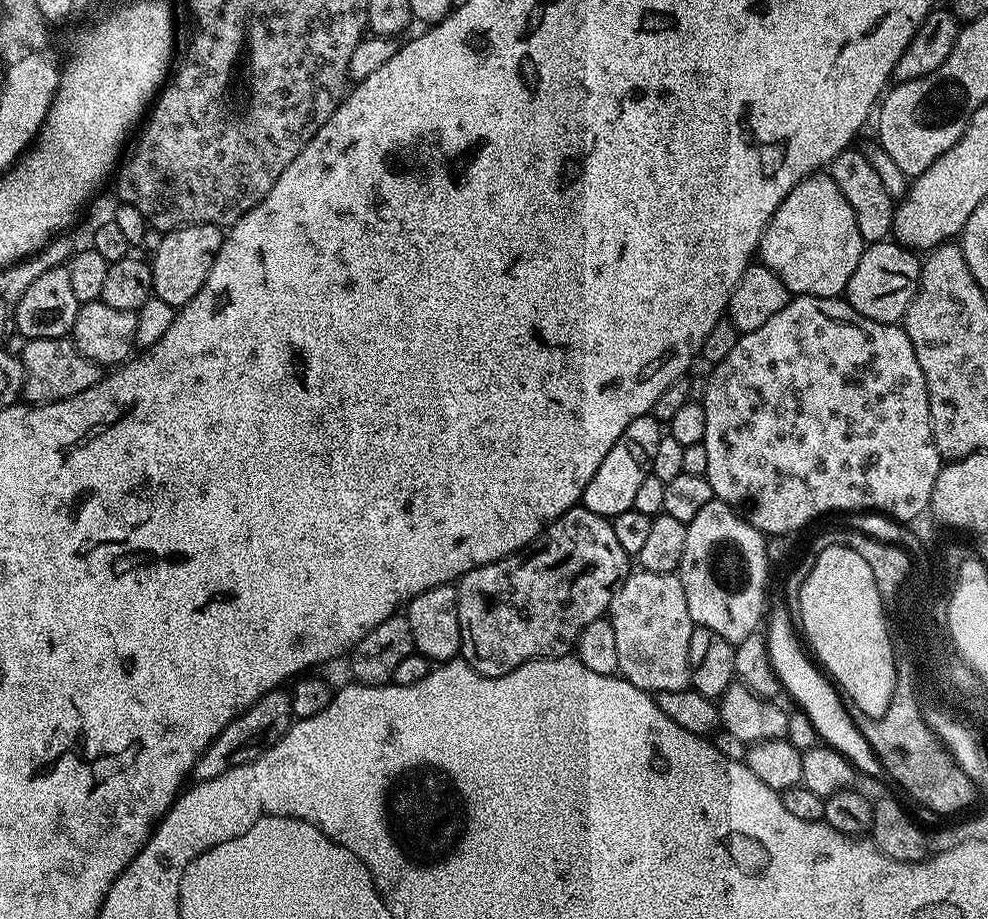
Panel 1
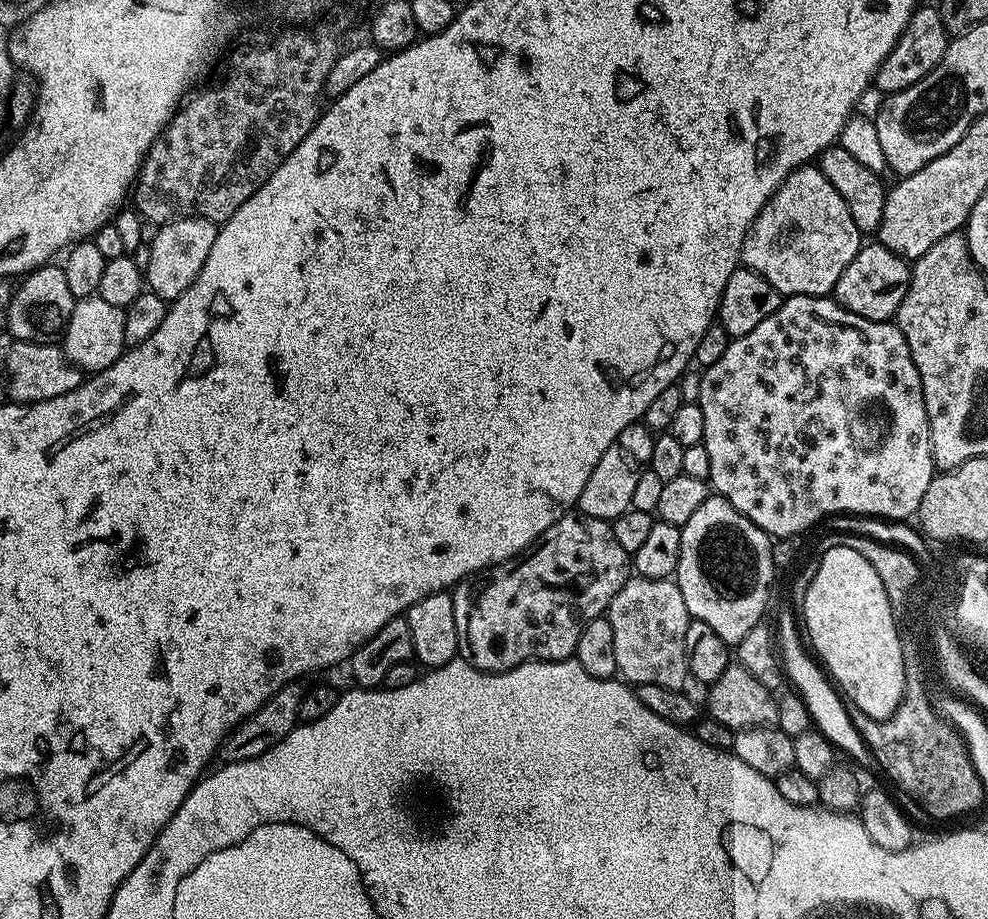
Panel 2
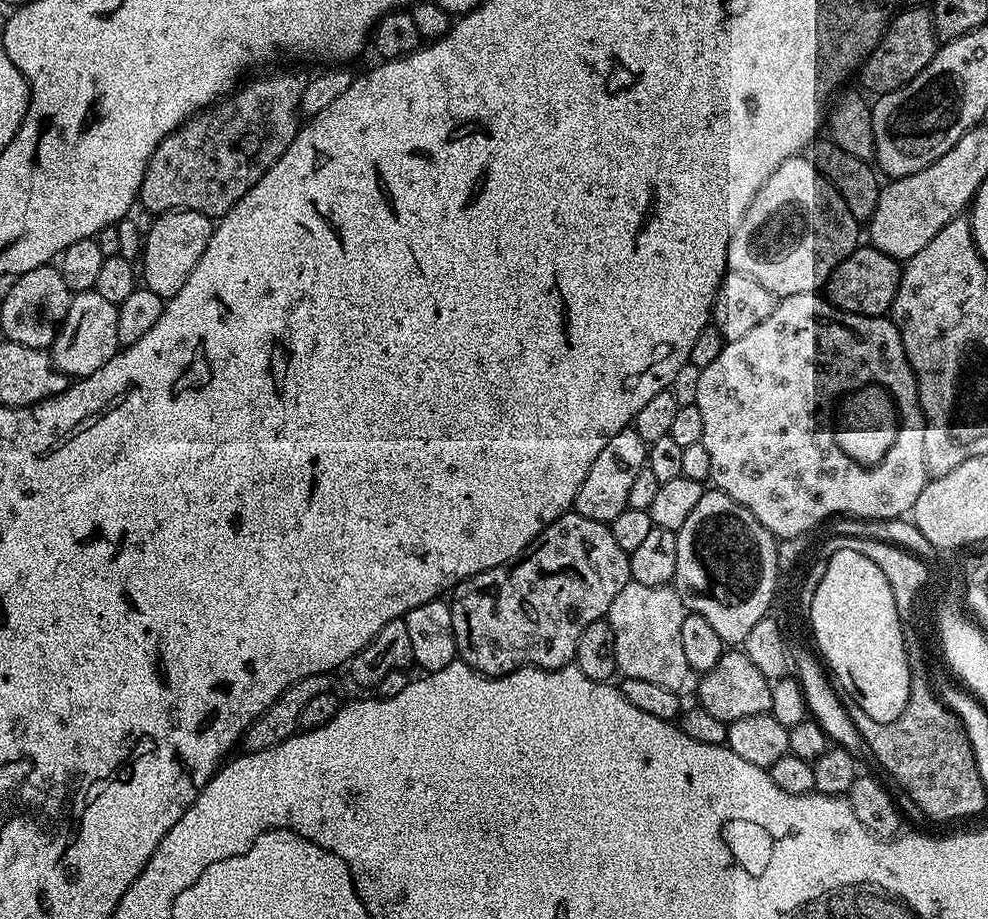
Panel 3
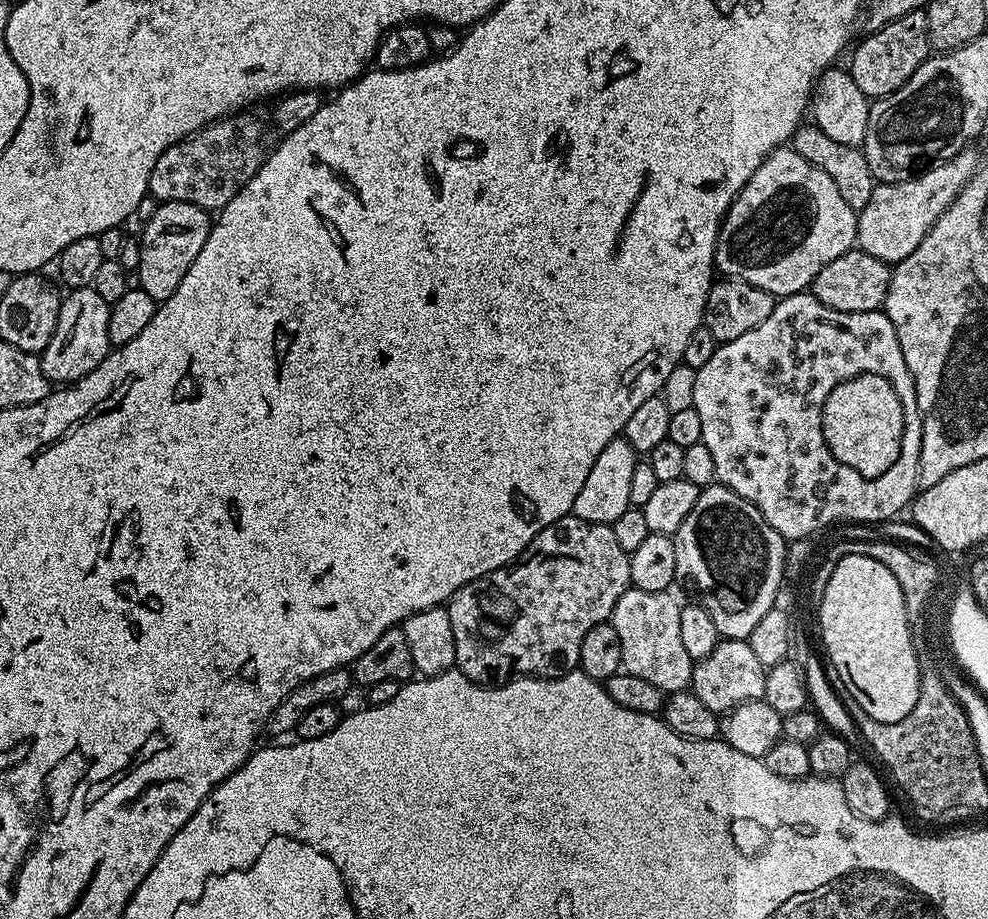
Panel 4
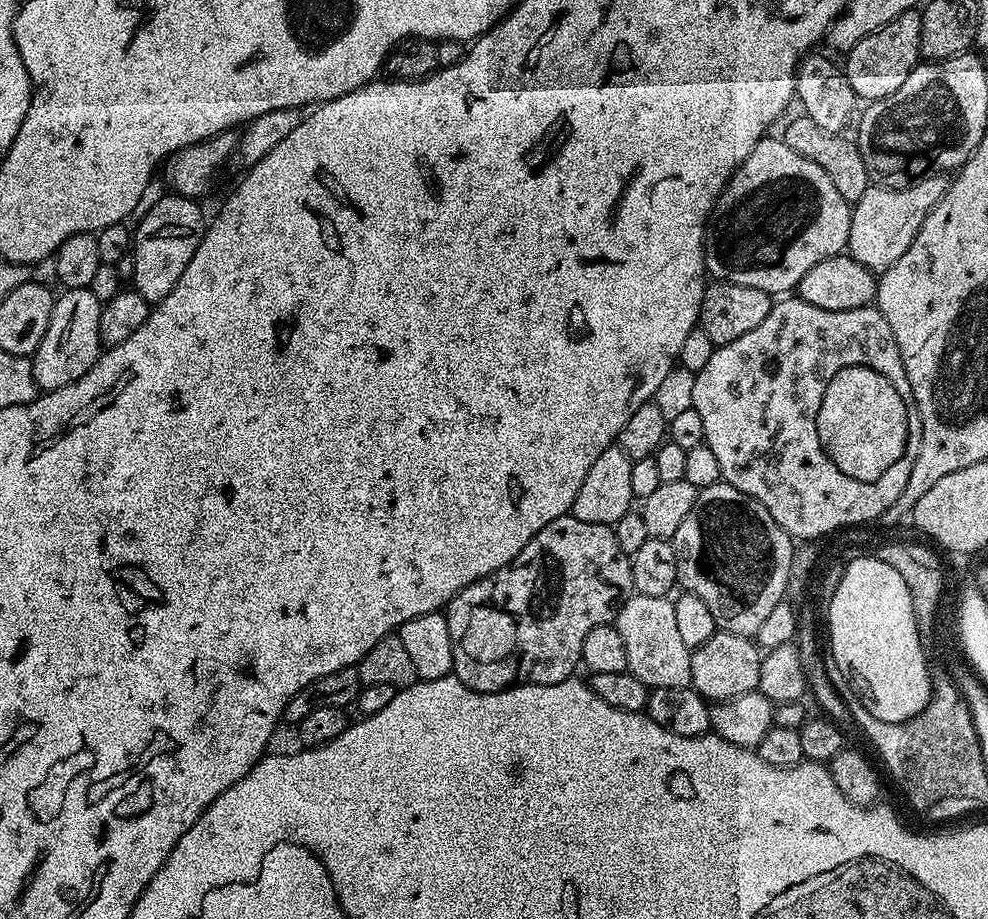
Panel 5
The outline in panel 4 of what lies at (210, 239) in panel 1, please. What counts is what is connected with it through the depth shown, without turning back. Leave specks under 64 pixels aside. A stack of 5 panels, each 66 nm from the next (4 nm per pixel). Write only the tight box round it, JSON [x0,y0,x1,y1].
[134,200,213,302]

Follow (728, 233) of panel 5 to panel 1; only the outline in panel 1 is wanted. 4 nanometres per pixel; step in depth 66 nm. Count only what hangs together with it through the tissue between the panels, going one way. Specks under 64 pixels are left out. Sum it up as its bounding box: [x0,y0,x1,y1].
[763,174,866,297]

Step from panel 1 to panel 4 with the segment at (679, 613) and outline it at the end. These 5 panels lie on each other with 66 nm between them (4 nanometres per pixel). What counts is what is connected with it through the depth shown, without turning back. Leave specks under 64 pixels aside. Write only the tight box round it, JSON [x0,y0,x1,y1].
[610,586,694,694]

